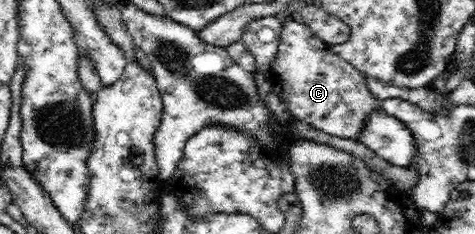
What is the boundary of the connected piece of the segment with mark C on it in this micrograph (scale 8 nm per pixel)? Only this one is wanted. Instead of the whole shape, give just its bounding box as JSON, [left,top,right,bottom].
[265,17,381,141]

